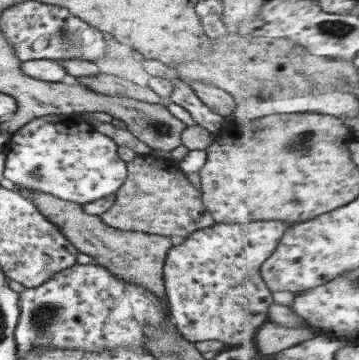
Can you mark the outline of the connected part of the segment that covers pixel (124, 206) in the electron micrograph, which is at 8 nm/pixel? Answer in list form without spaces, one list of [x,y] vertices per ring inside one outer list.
[[[141,155],[134,156],[134,159],[125,164],[126,176],[115,191],[113,204],[100,215],[100,220],[106,226],[166,236],[177,241],[181,236],[188,236],[191,232],[215,223],[201,204],[201,192],[195,190],[176,164],[147,159]]]

